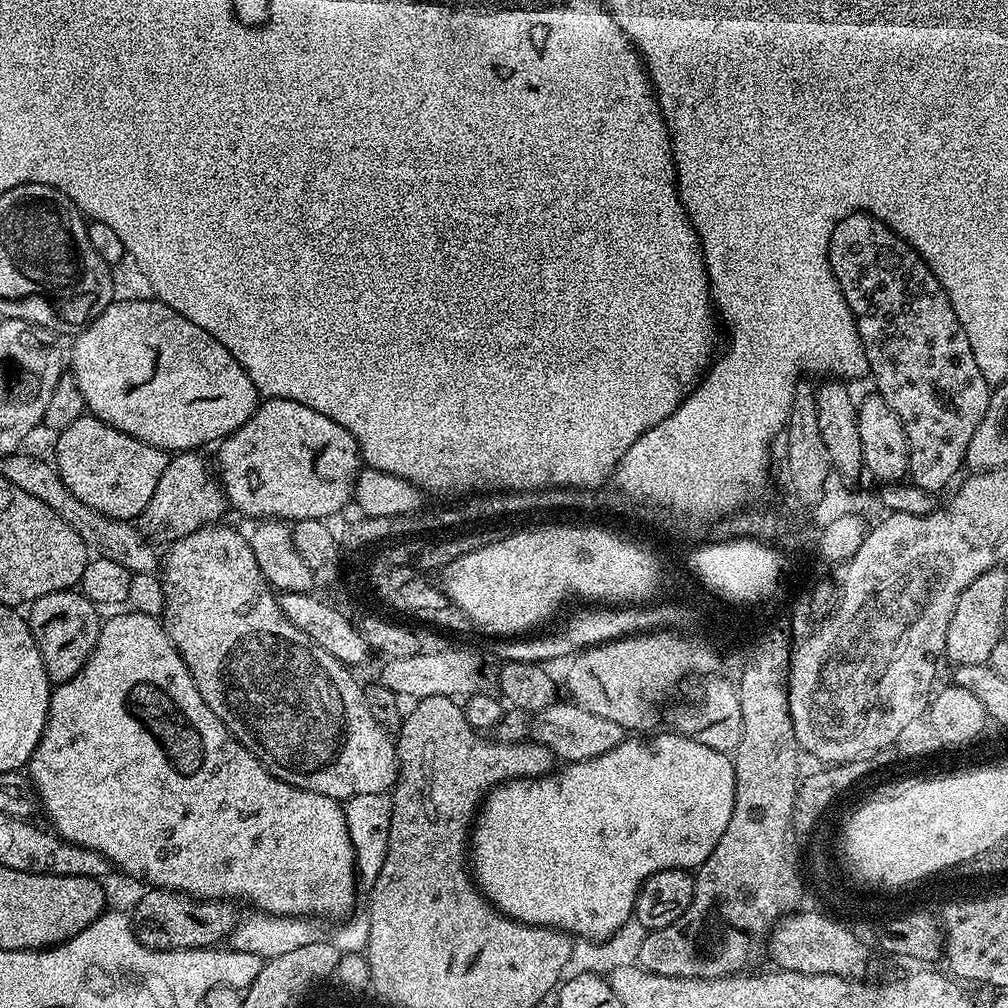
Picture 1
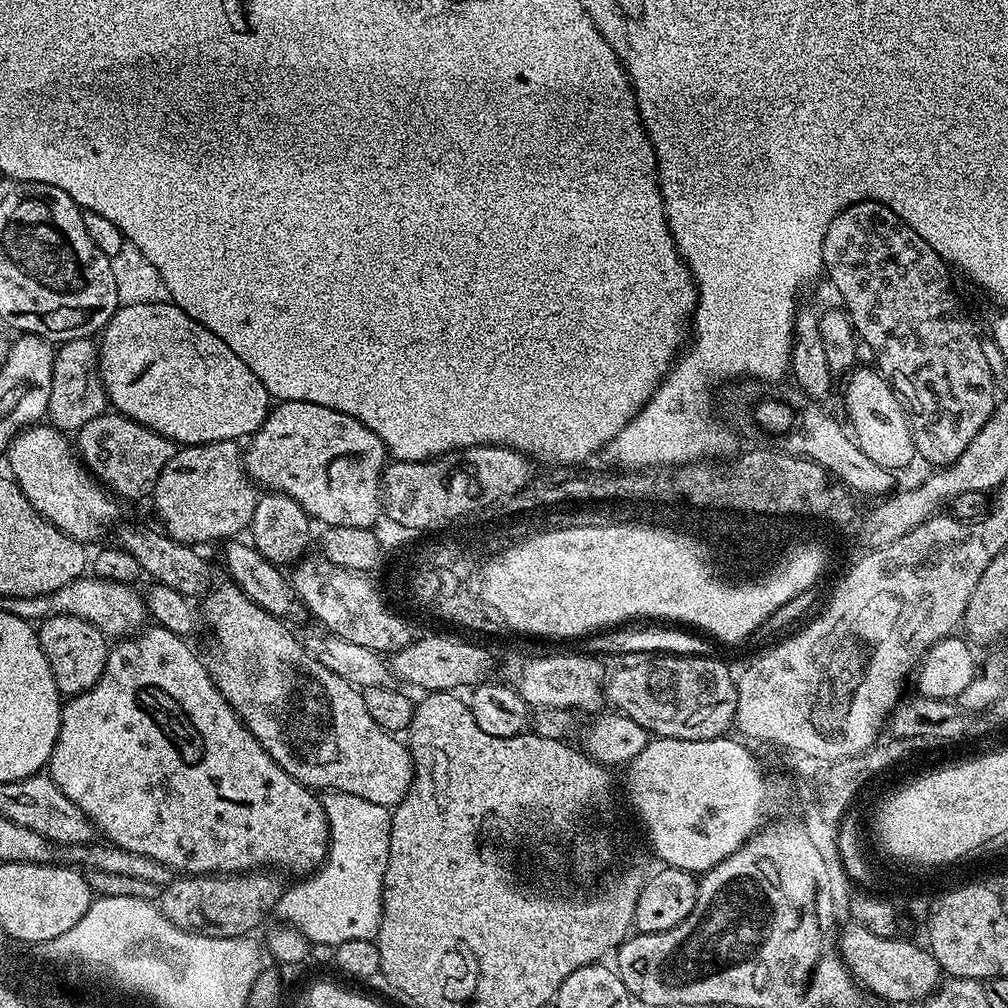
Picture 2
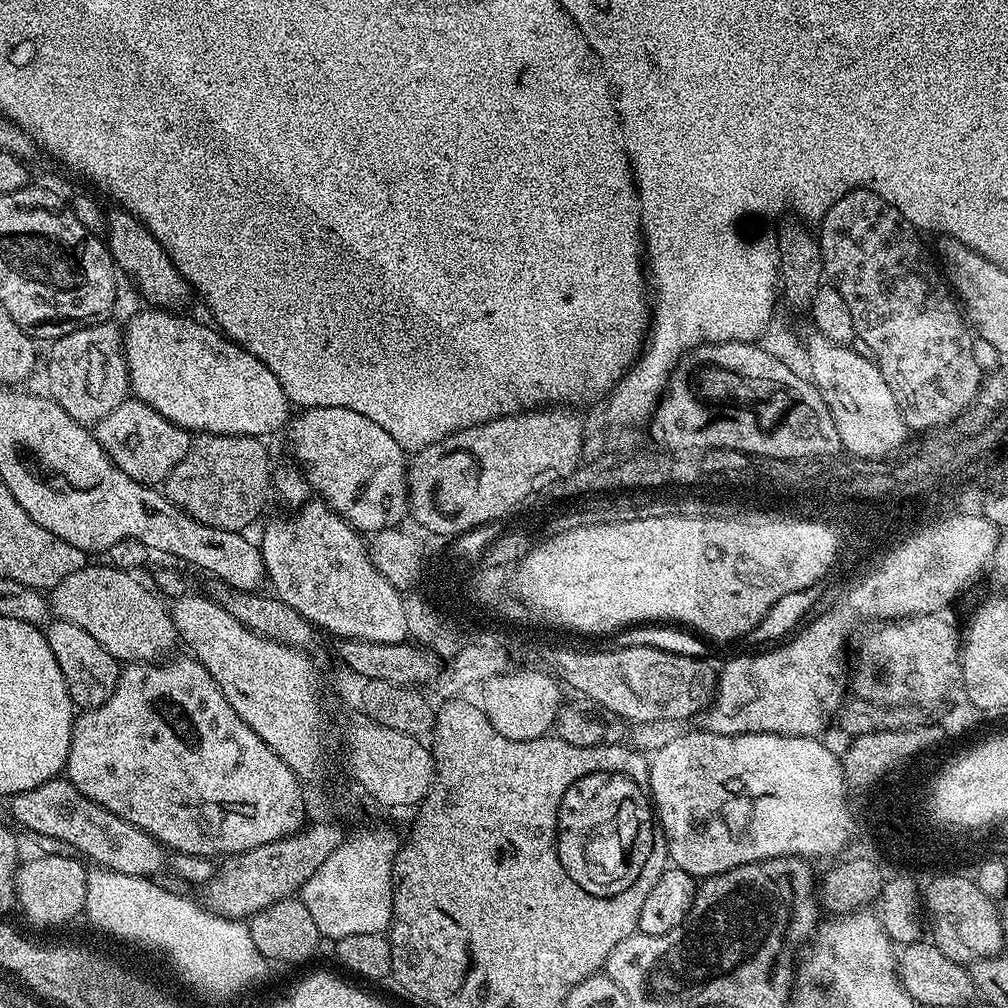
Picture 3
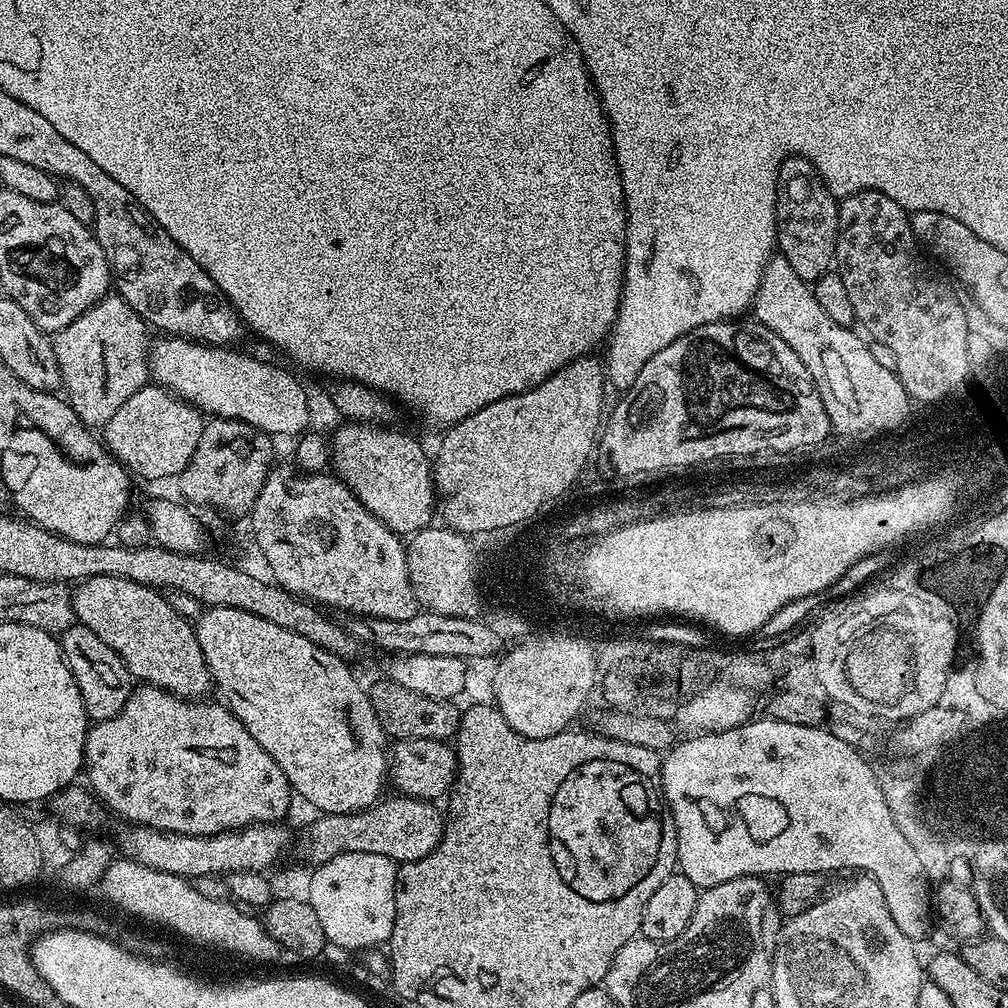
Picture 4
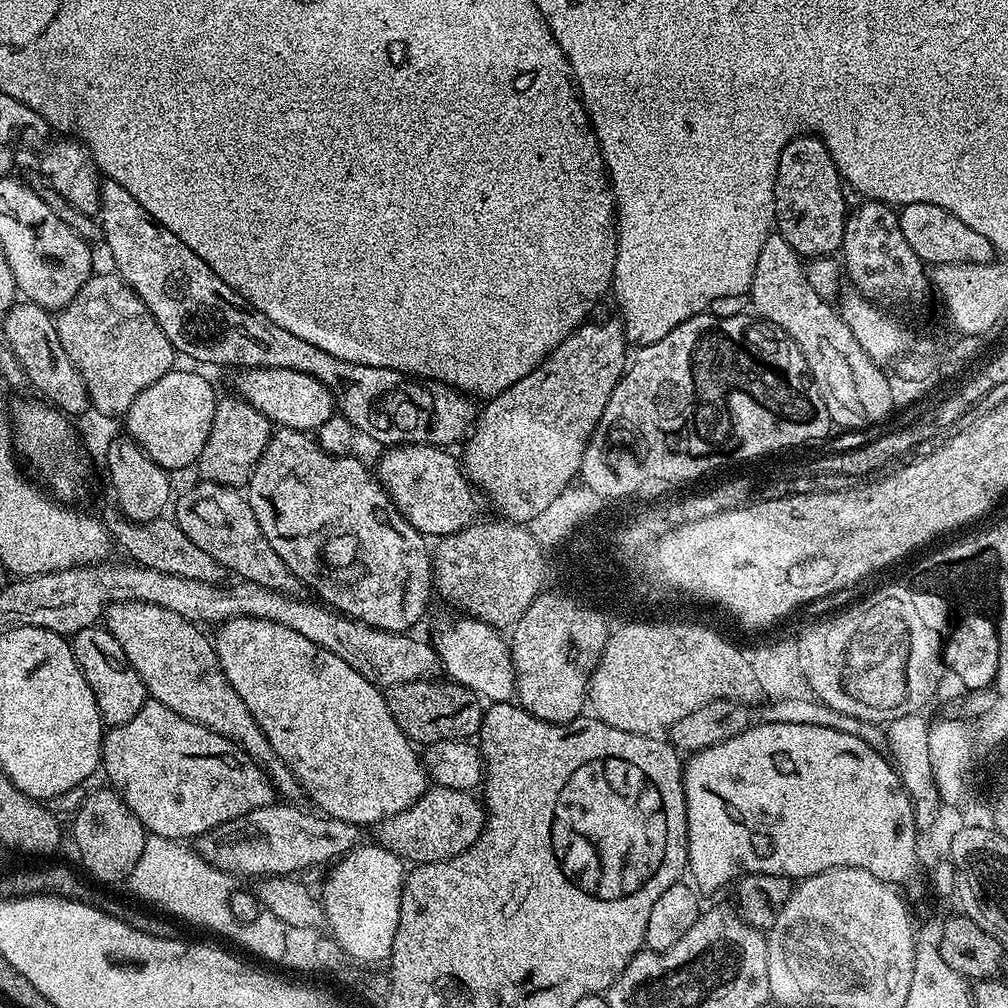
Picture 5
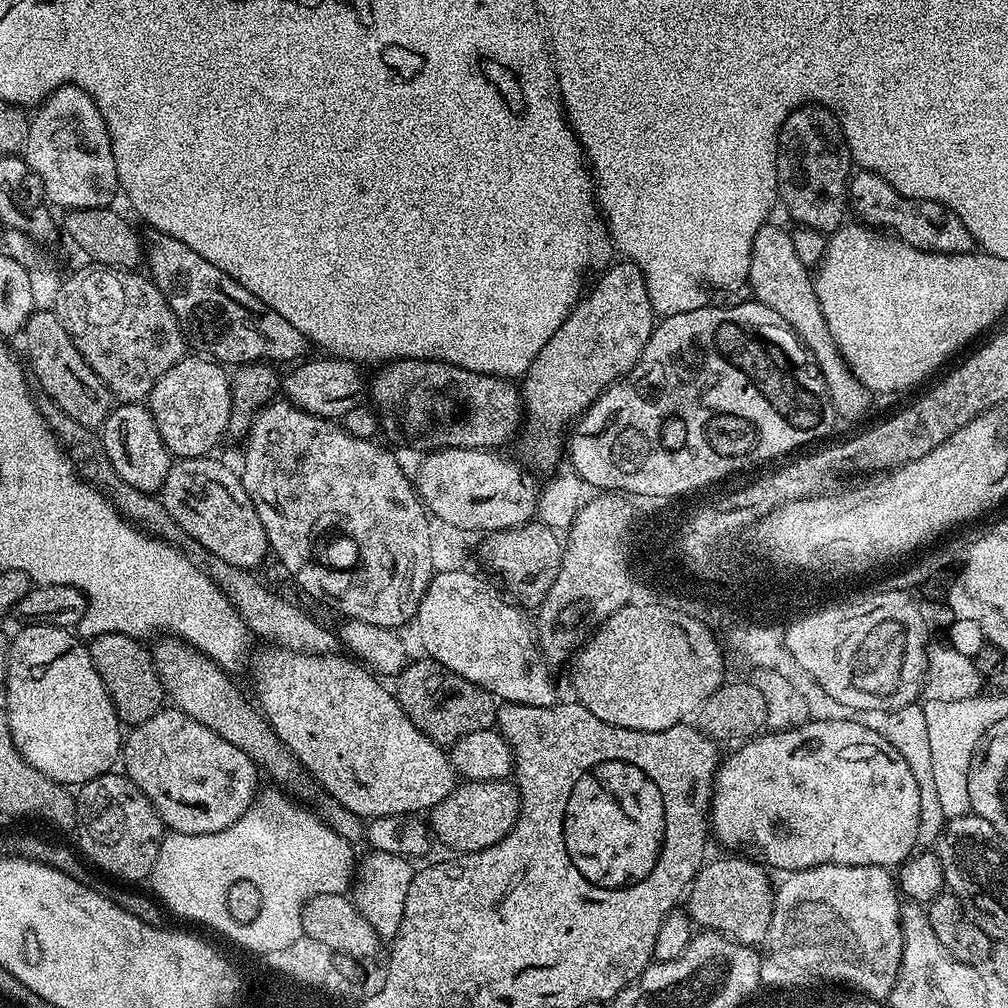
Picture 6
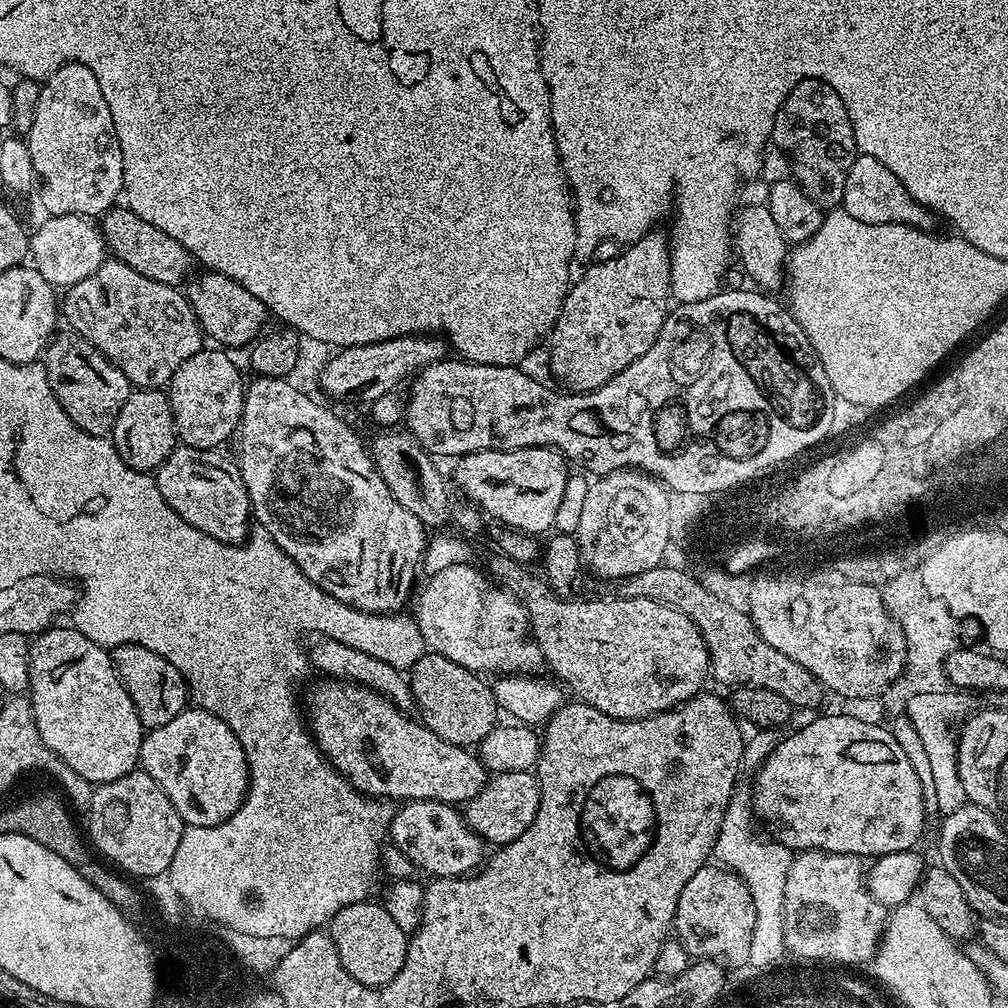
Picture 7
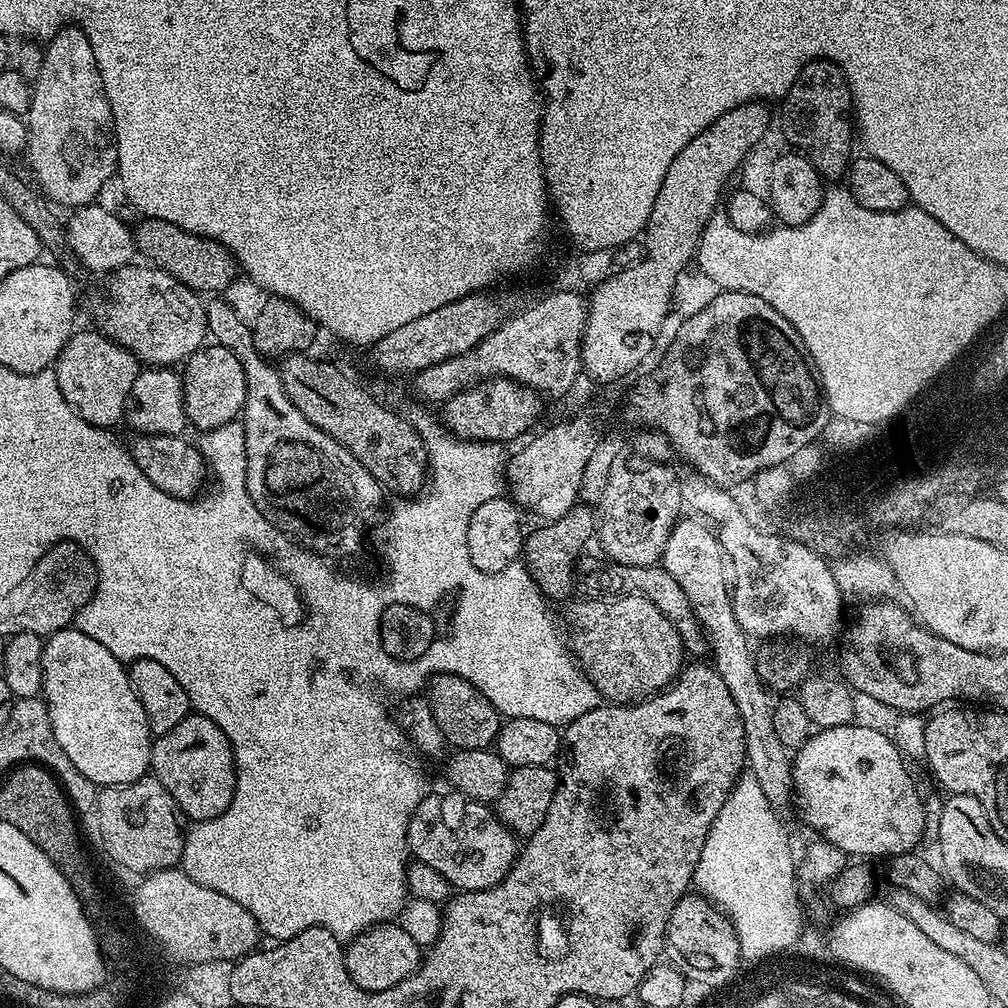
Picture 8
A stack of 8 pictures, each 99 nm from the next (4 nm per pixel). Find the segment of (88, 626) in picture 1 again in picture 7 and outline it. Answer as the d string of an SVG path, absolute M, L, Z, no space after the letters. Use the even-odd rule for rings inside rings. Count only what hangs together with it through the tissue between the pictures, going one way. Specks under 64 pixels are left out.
M119 644L111 649L110 655L118 678L130 694L130 702L134 702L134 710L145 730L166 726L170 718L184 711L190 700L188 685L170 661L154 654L154 650L146 650L146 646L137 644Z

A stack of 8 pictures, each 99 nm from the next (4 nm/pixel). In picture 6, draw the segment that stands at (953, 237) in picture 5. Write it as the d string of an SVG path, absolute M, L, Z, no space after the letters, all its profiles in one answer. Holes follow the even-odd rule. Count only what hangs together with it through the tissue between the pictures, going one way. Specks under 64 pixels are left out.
M857 171L849 179L847 207L856 211L855 219L861 225L873 230L883 230L900 240L903 244L914 246L918 250L927 252L971 252L974 248L974 241L970 230L962 226L962 218L954 214L942 202L930 202L929 200L915 200L906 198L890 186L878 174Z

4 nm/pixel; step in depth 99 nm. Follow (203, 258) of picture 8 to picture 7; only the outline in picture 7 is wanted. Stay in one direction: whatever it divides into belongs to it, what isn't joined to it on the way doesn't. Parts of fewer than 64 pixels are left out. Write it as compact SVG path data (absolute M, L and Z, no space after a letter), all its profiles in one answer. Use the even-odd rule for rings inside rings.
M113 206L99 217L98 227L104 238L104 246L117 260L121 260L130 270L138 270L146 278L154 278L154 282L180 286L189 279L188 271L194 268L192 255L181 244L174 242L170 234L162 234L158 226L150 226L150 222L138 218L127 206Z

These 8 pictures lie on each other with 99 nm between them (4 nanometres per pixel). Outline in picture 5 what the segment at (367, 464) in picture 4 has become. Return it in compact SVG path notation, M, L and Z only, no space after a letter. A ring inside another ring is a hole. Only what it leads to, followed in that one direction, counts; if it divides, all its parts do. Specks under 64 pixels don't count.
M401 444L392 446L381 455L378 461L378 479L380 485L388 491L393 506L400 511L425 538L443 538L458 530L468 527L477 519L476 496L474 487L468 475L464 472L461 461L451 456L449 449L435 444Z

